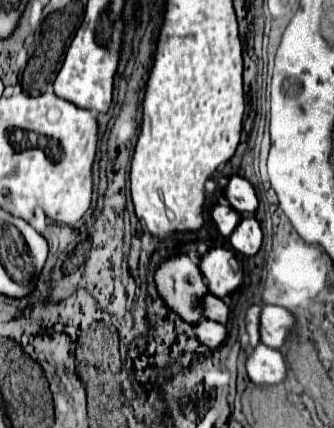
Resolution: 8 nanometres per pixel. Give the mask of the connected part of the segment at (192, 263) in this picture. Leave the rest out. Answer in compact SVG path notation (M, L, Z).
M179 255L163 261L155 271L157 291L165 303L191 325L203 321L201 301L209 293L205 277L199 269L199 257Z

